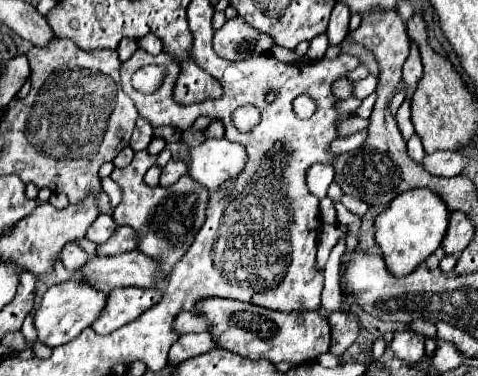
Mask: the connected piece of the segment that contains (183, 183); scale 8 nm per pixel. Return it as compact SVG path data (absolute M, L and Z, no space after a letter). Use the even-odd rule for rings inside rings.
M147 150L137 151L133 161L123 167L115 169L111 173L111 179L121 187L123 201L115 207L113 219L117 225L129 225L139 235L139 251L151 259L159 259L159 265L163 267L163 273L169 275L175 267L175 263L185 255L185 251L195 241L195 235L199 233L199 227L205 223L205 209L209 191L207 187L199 185L189 175L183 175L175 185L171 187L149 187L143 177L147 170L156 163L157 156L150 155Z

